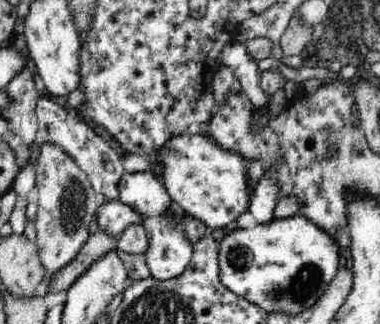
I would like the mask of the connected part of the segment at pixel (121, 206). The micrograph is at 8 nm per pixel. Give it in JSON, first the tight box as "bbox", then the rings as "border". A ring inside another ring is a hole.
{"bbox":[96,200,143,235],"border":[[[120,200],[101,204],[96,213],[99,229],[110,235],[120,235],[132,224],[143,226],[143,217],[133,207]]]}

